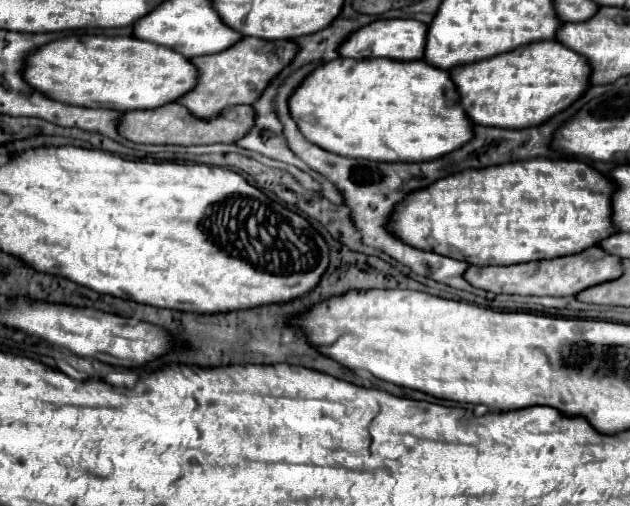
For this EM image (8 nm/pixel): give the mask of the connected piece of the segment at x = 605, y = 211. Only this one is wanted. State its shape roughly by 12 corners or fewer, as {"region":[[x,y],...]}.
{"region":[[580,159],[466,169],[390,217],[472,265],[584,251],[614,187]]}

